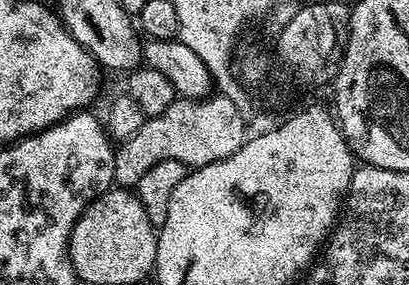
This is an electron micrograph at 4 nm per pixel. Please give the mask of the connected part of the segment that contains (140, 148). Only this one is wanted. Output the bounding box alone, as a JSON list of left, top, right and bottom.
[114,93,248,189]

